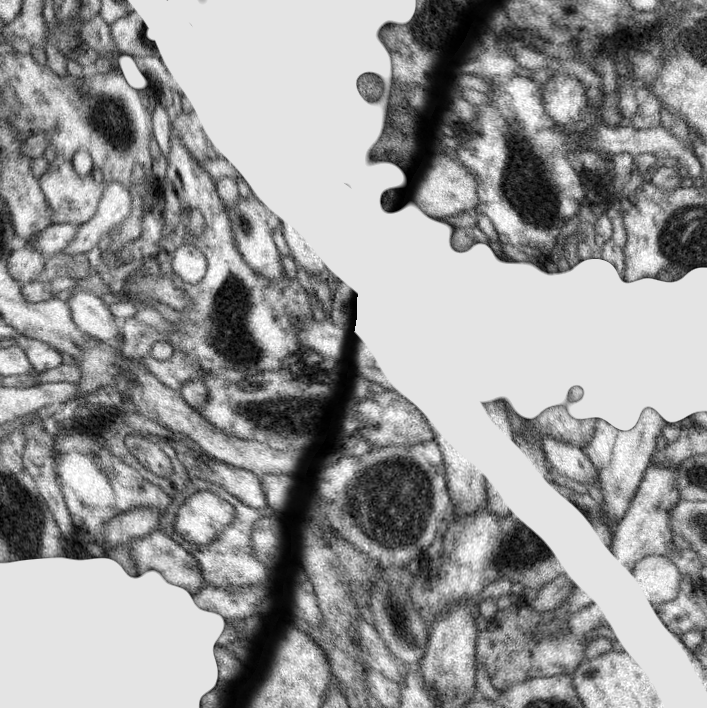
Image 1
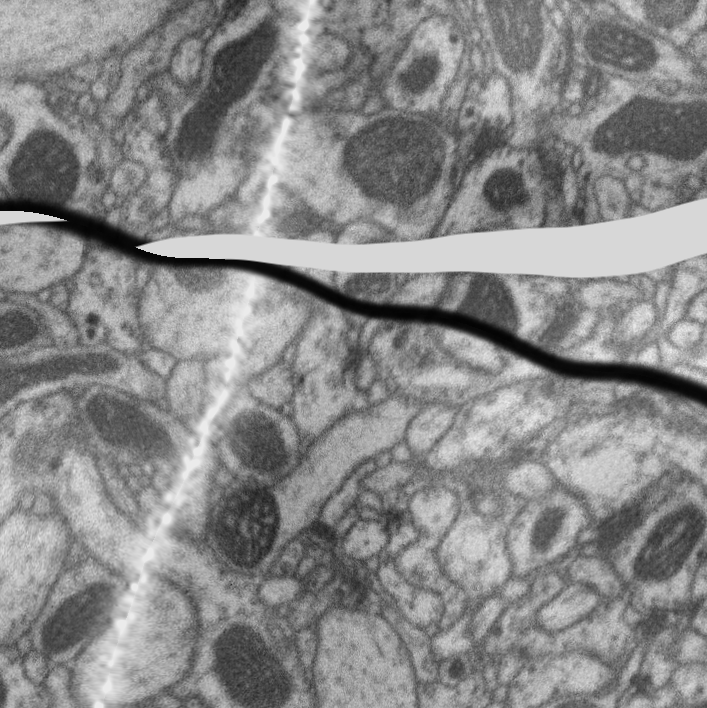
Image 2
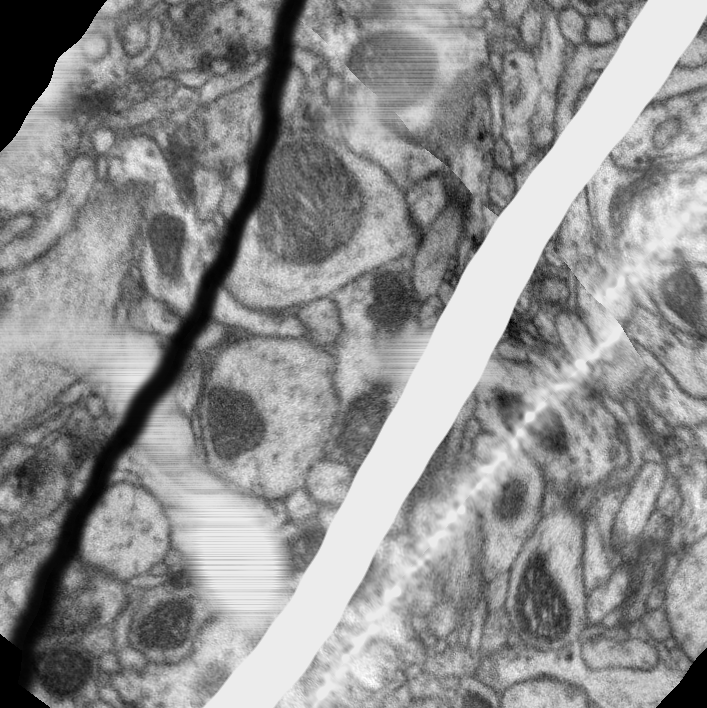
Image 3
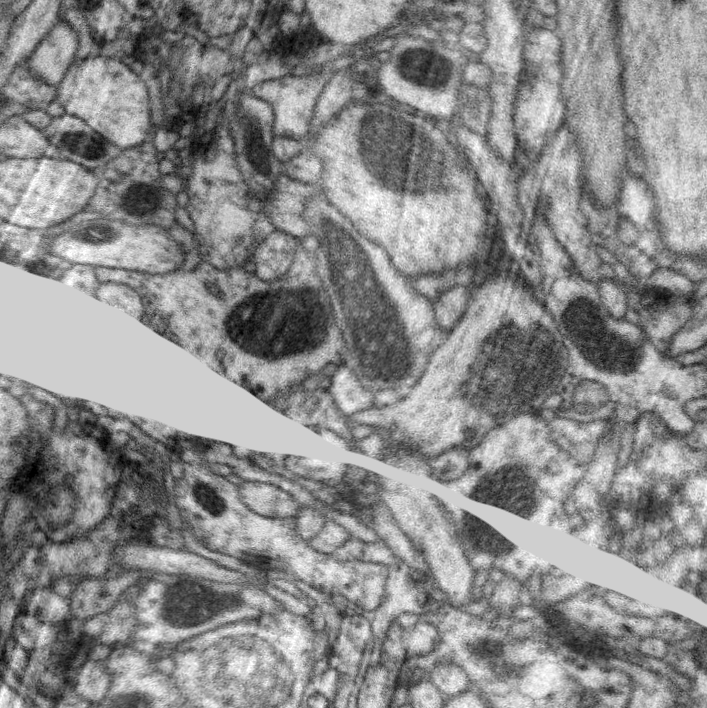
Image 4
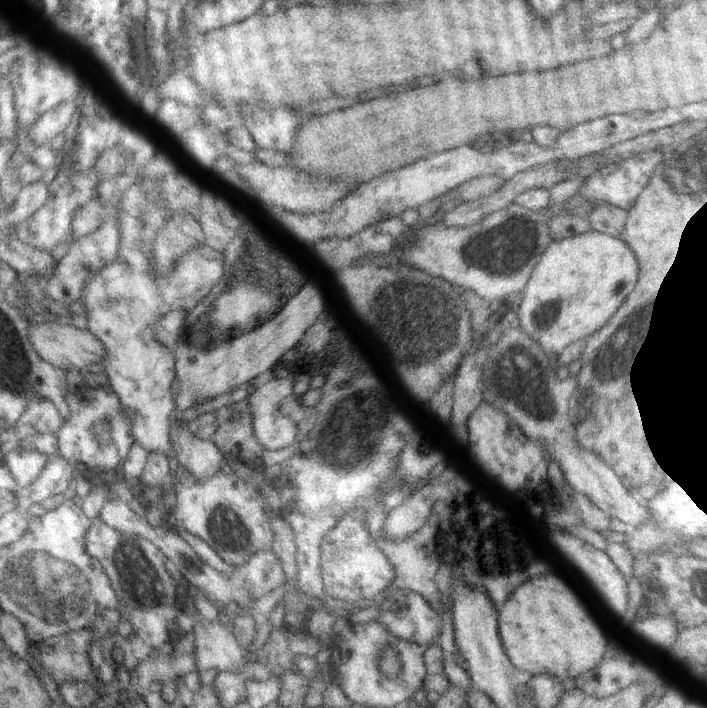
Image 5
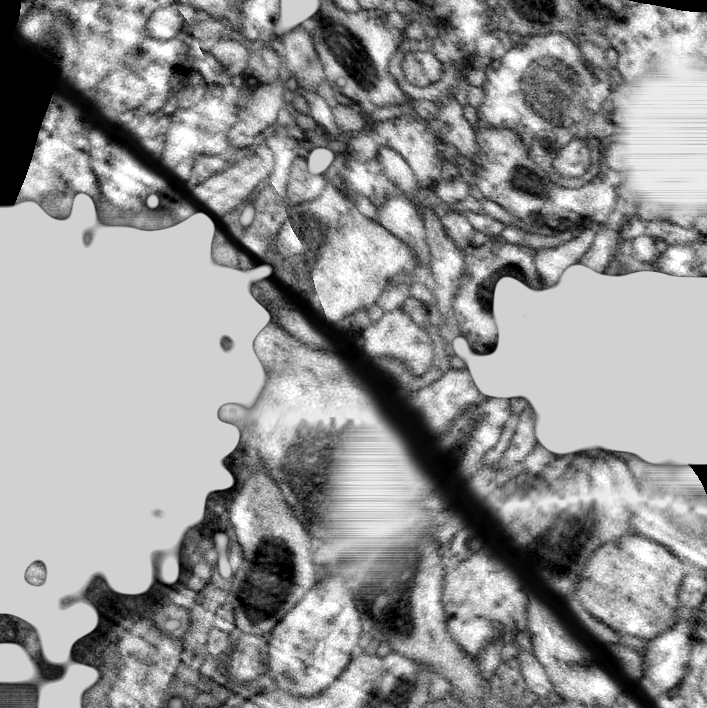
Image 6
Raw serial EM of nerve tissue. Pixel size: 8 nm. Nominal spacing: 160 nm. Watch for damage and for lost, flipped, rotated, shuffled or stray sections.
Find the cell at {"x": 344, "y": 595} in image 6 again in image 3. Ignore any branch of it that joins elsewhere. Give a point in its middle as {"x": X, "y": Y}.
{"x": 124, "y": 532}

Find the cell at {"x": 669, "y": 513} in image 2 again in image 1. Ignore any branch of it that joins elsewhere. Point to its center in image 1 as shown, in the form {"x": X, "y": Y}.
{"x": 7, "y": 517}

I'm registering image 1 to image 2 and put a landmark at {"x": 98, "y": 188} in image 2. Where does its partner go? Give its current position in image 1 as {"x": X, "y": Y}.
{"x": 627, "y": 243}

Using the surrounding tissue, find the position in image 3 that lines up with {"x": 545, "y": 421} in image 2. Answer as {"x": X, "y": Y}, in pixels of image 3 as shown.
{"x": 597, "y": 257}

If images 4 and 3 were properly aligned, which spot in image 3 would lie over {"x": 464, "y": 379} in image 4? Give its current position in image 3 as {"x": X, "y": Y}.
{"x": 366, "y": 248}

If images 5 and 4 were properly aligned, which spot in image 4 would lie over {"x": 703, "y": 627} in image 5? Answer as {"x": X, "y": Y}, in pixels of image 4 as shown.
{"x": 42, "y": 18}

